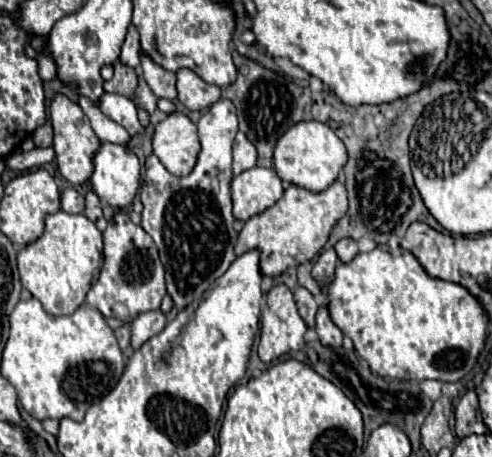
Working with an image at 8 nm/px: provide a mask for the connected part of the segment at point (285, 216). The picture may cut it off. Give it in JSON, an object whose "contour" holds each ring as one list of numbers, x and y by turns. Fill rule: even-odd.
{"contour":[[334,182,328,190,312,194,304,188,290,186,284,190,284,196,262,214,246,220,244,228,238,234,236,256,242,256,248,250,260,252,260,272,264,276,280,276,290,266,300,266,302,262,310,262,326,244,332,226,346,214,348,198,342,182]]}

